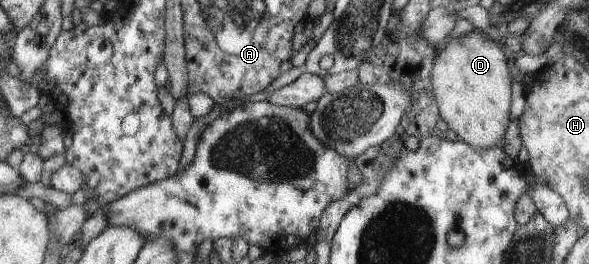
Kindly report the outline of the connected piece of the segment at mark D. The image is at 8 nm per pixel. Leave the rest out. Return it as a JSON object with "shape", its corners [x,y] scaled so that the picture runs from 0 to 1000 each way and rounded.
{"shape":[[[808,110],[801,114],[798,129],[766,148],[733,227],[730,314],[747,451],[759,470],[761,492],[776,511],[778,530],[786,534],[796,557],[834,561],[854,519],[857,481],[864,466],[861,413],[864,413],[868,303],[852,186],[840,163],[827,155],[820,133],[813,133]]]}

